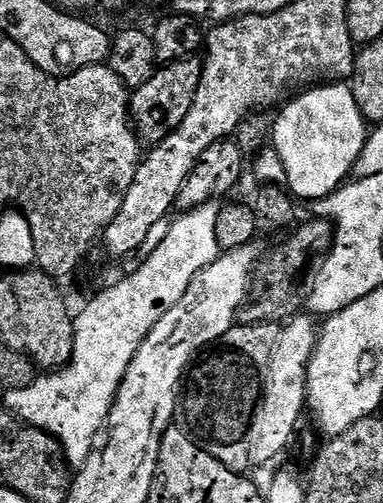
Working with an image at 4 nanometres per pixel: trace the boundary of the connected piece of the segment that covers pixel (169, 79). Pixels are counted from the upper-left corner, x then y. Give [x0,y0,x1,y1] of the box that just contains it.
[128,59,202,145]

